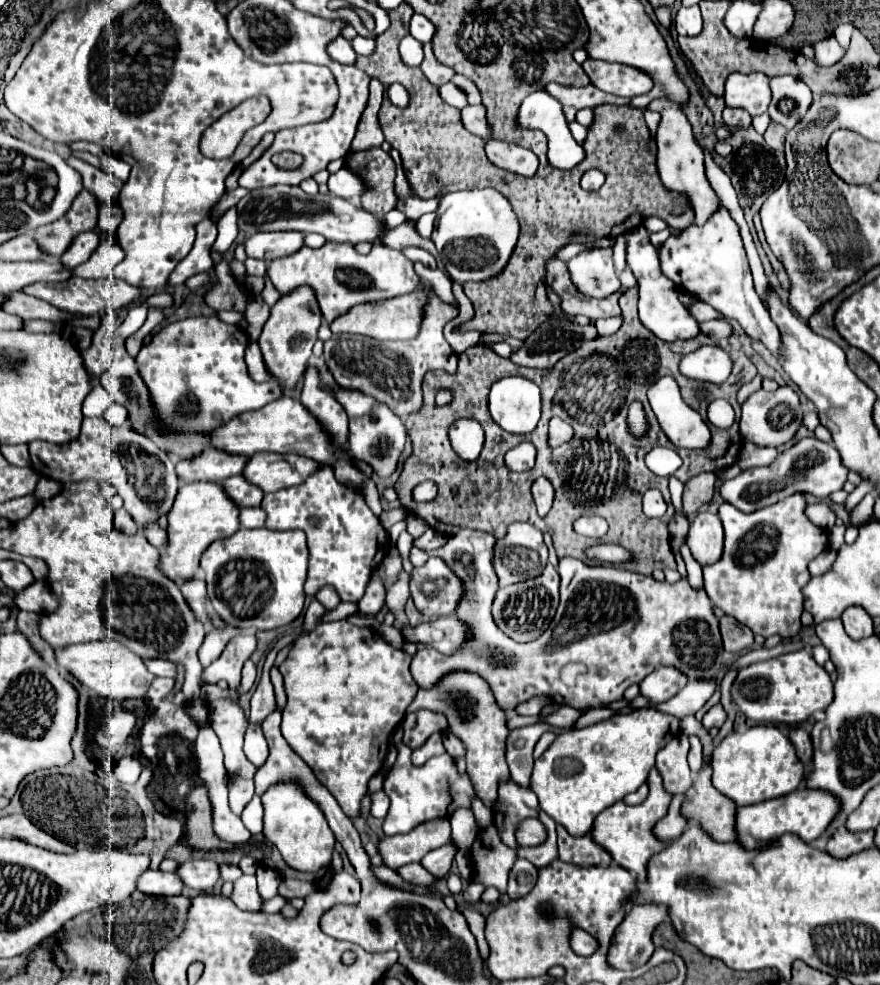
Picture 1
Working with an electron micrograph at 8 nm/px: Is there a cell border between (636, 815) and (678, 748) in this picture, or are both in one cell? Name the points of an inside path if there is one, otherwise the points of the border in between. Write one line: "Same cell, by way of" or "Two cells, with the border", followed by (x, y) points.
Two cells, with the border (655, 767), (657, 767), (657, 769), (660, 771), (660, 774), (663, 776), (664, 788), (668, 792), (670, 792), (671, 795), (673, 795)

